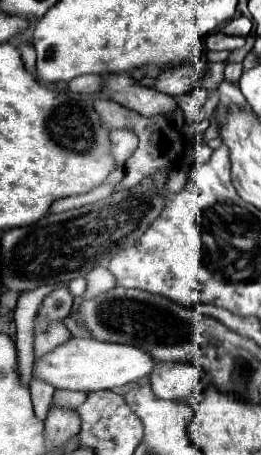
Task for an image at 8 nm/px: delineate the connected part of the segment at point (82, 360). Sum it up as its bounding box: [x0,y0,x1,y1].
[35,339,155,391]

